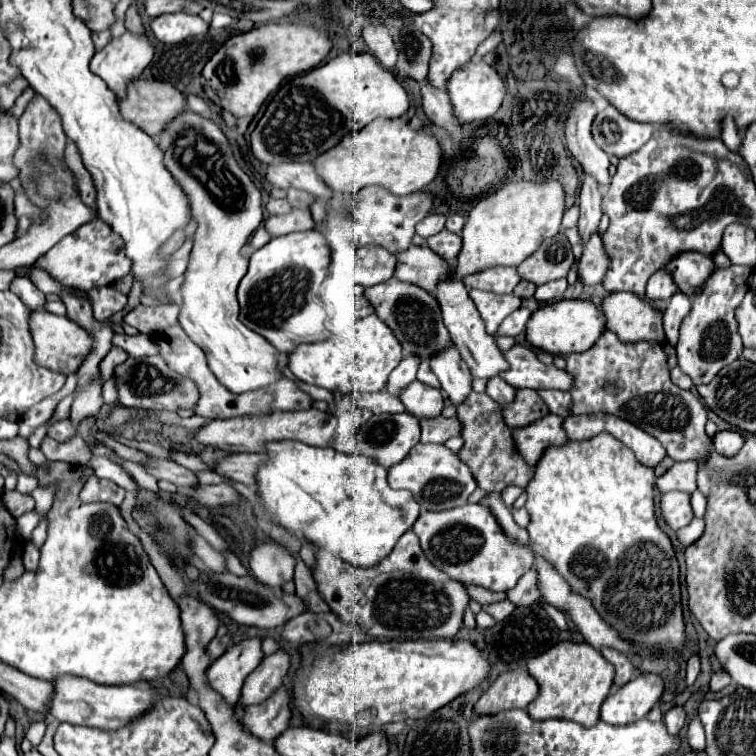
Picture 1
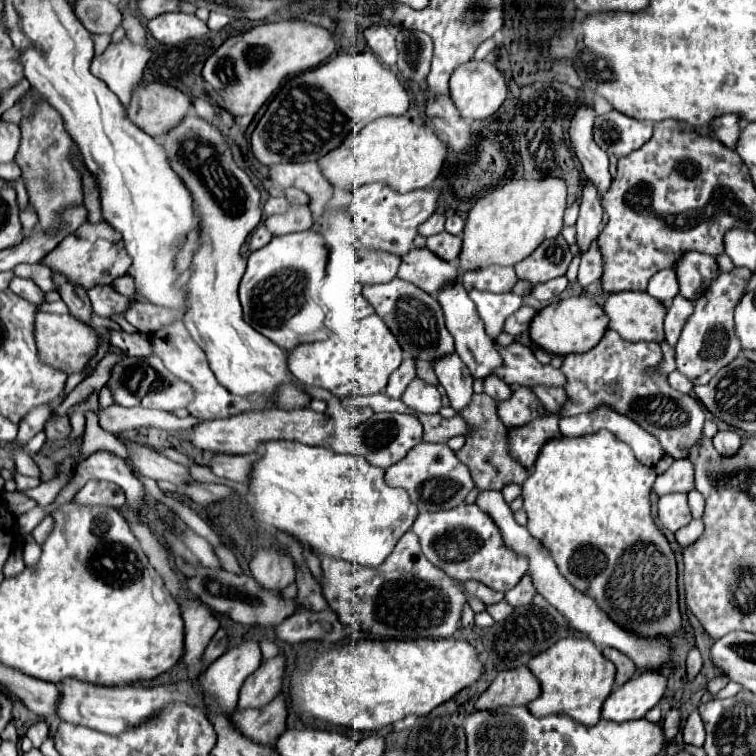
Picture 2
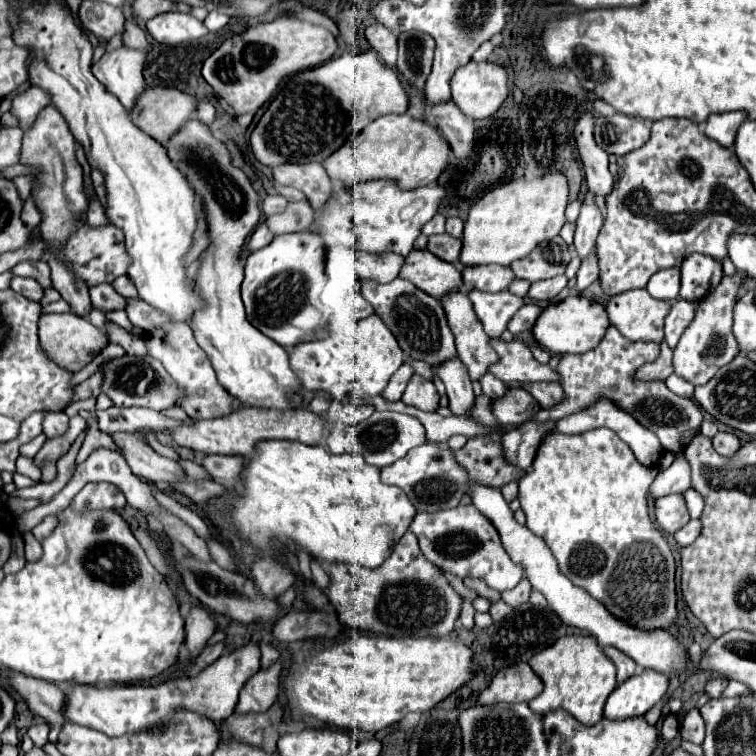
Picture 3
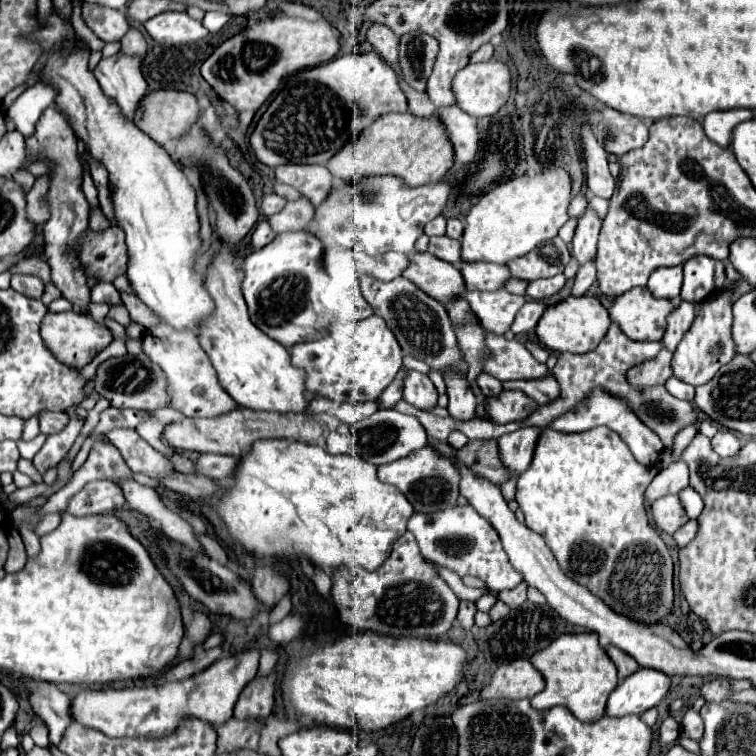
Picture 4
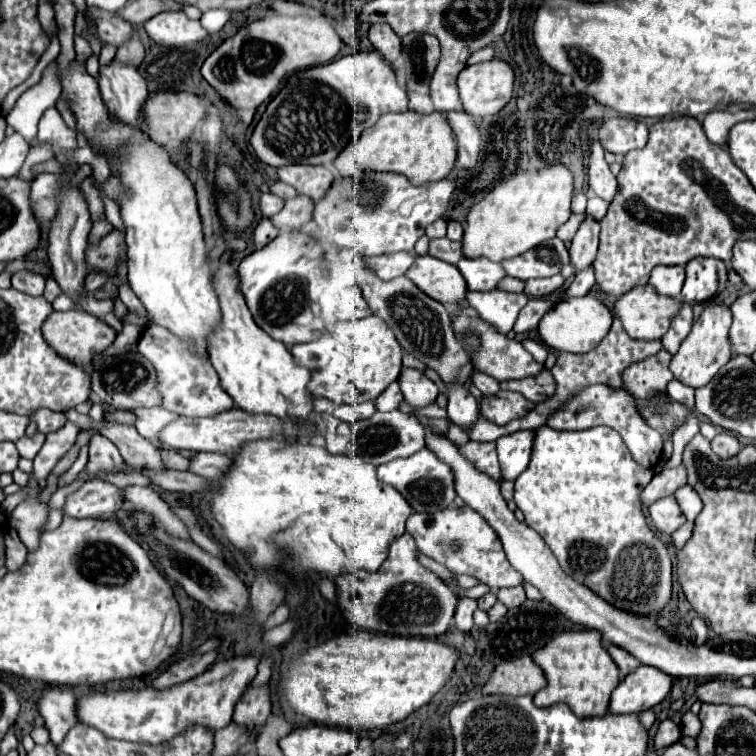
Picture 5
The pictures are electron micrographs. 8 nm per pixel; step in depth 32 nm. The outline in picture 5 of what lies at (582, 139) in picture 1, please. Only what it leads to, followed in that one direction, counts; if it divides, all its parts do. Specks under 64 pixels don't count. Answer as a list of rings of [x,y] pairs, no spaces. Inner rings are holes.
[[[592,142],[592,156],[588,166],[588,184],[596,196],[606,202],[612,202],[618,192],[616,176],[610,172],[610,166],[604,160],[604,150],[598,142]]]

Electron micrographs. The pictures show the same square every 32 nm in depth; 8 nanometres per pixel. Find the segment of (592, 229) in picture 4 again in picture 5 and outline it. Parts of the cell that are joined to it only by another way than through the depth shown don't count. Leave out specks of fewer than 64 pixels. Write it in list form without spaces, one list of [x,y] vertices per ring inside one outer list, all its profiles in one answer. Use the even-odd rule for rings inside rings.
[[[586,216],[580,230],[572,238],[568,252],[570,252],[570,264],[574,266],[576,272],[588,268],[594,262],[596,250],[598,250],[598,230],[600,230],[598,222],[594,218]]]

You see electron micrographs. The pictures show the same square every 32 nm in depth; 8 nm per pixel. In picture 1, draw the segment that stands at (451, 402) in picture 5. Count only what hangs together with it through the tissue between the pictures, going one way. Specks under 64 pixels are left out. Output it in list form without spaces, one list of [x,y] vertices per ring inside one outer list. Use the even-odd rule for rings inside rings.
[[[456,348],[448,350],[448,354],[440,354],[440,358],[430,358],[430,368],[438,376],[442,388],[446,390],[450,402],[460,406],[472,392],[472,374],[468,366],[464,366]]]

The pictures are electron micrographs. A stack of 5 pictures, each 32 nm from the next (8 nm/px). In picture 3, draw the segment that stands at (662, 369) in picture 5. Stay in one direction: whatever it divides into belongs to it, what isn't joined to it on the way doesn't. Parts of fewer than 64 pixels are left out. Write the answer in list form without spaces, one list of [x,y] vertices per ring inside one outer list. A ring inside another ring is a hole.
[[[662,344],[662,352],[656,362],[648,362],[636,370],[636,378],[642,382],[656,382],[656,380],[666,380],[672,374],[672,350]]]

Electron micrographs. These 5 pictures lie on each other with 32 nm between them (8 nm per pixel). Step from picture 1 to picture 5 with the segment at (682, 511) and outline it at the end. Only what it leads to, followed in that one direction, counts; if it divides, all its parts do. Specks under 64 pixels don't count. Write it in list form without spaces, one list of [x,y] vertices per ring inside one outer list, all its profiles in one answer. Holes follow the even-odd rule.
[[[666,496],[666,498],[660,498],[658,502],[654,502],[650,508],[650,518],[652,518],[652,524],[656,526],[658,532],[662,534],[672,534],[678,526],[682,526],[686,522],[684,514],[680,512],[674,496]]]

